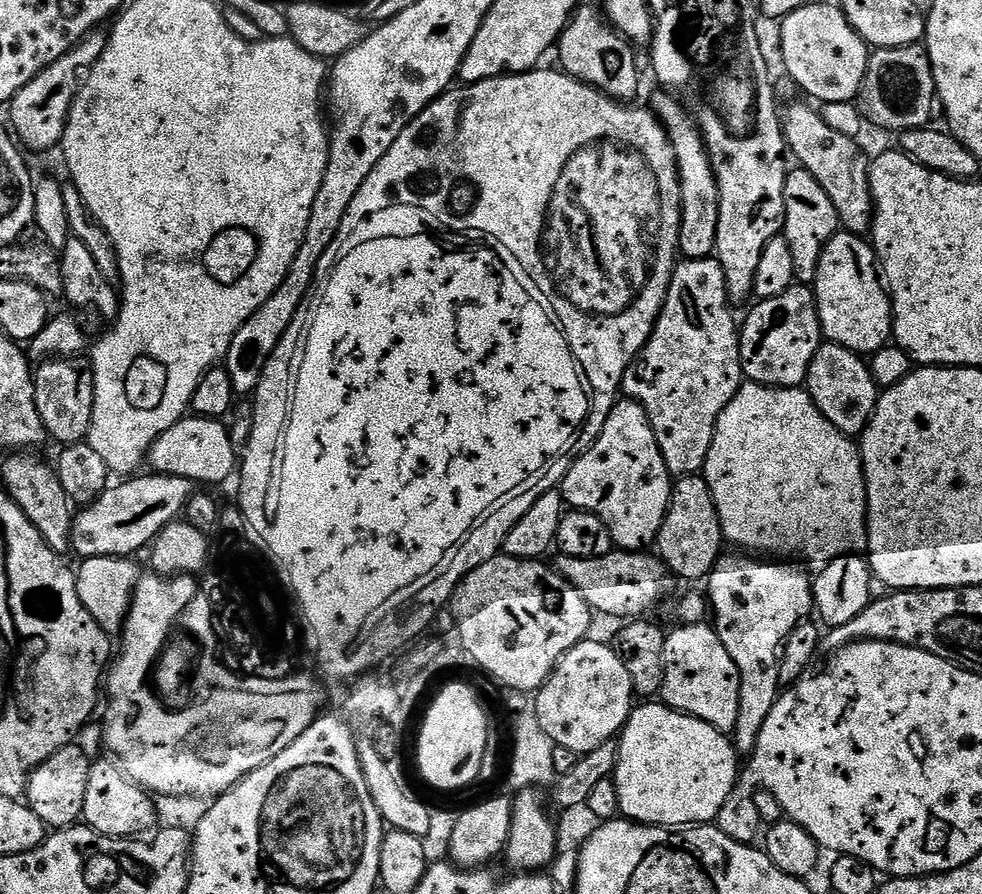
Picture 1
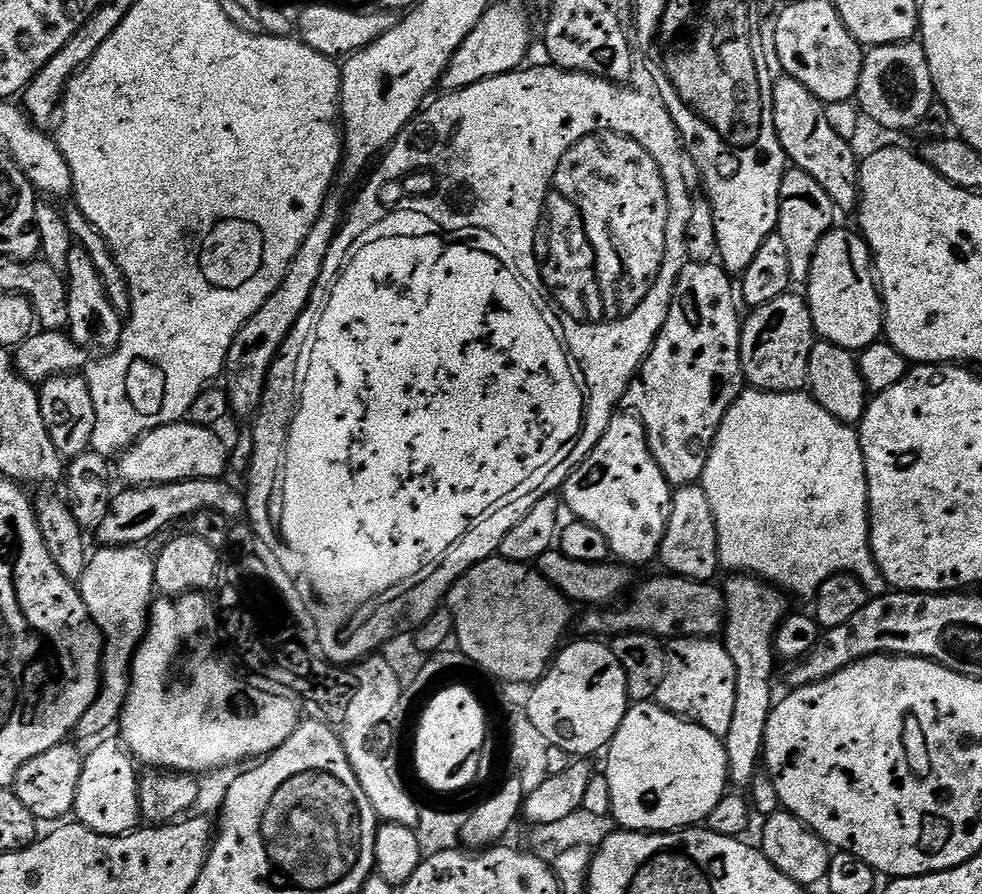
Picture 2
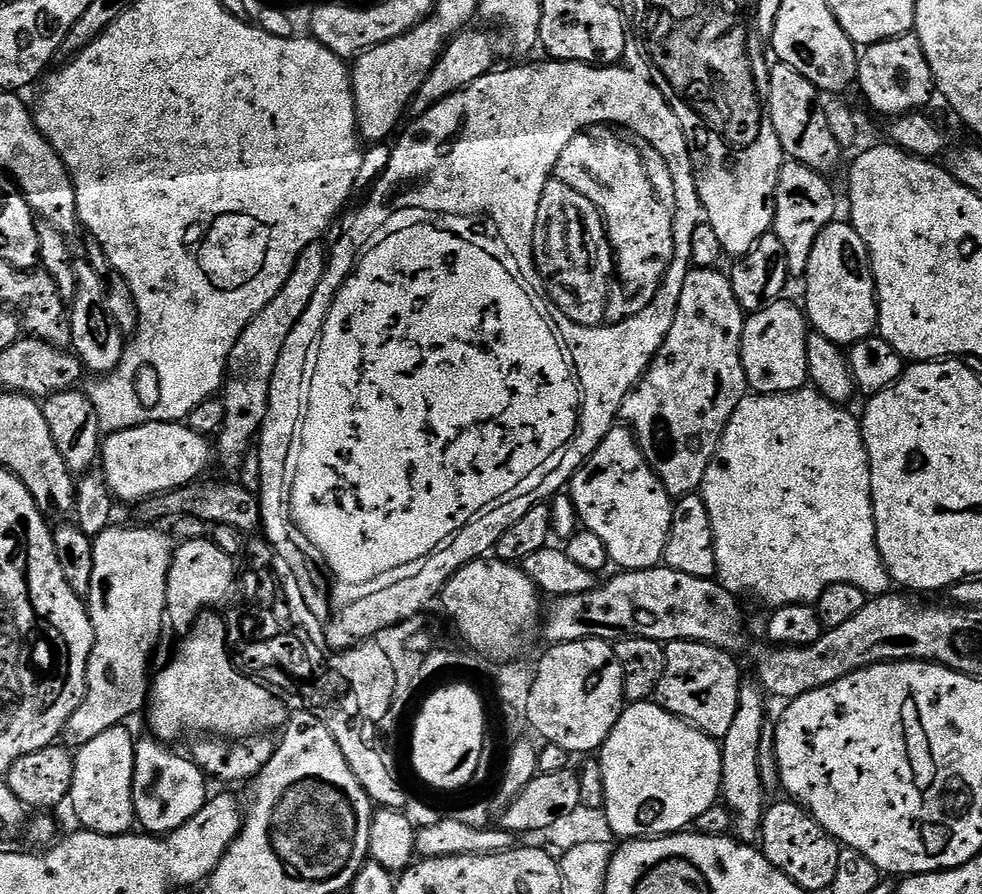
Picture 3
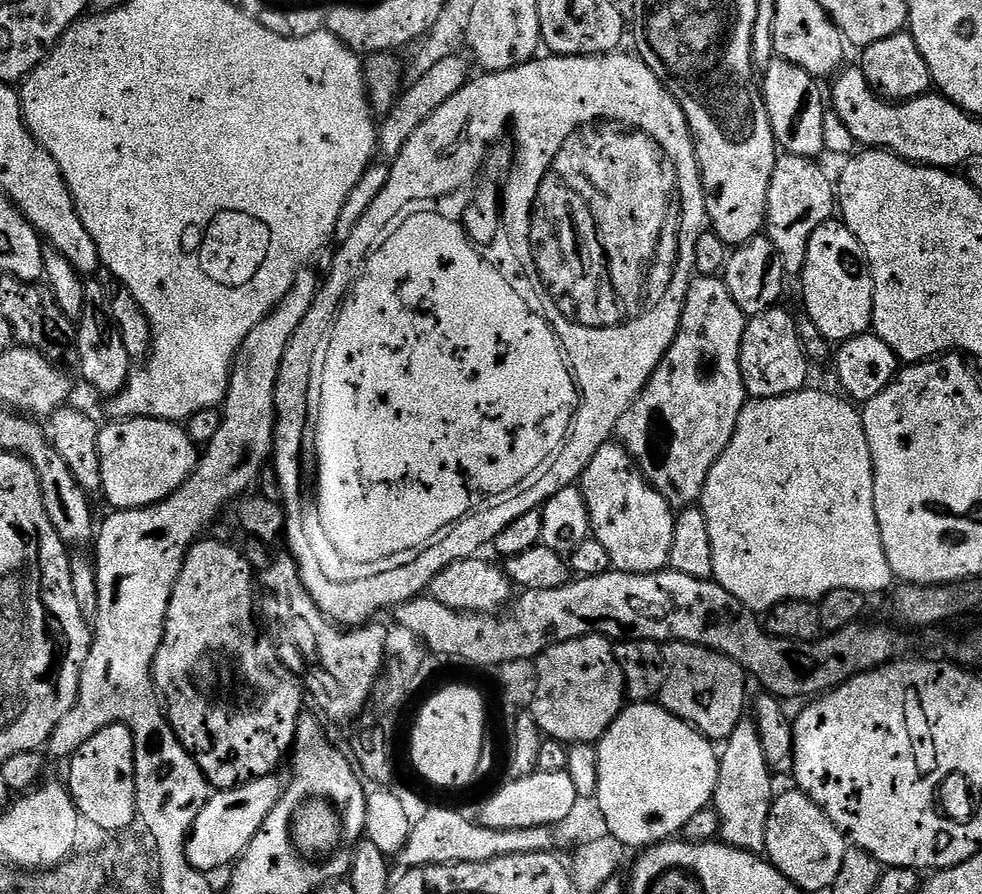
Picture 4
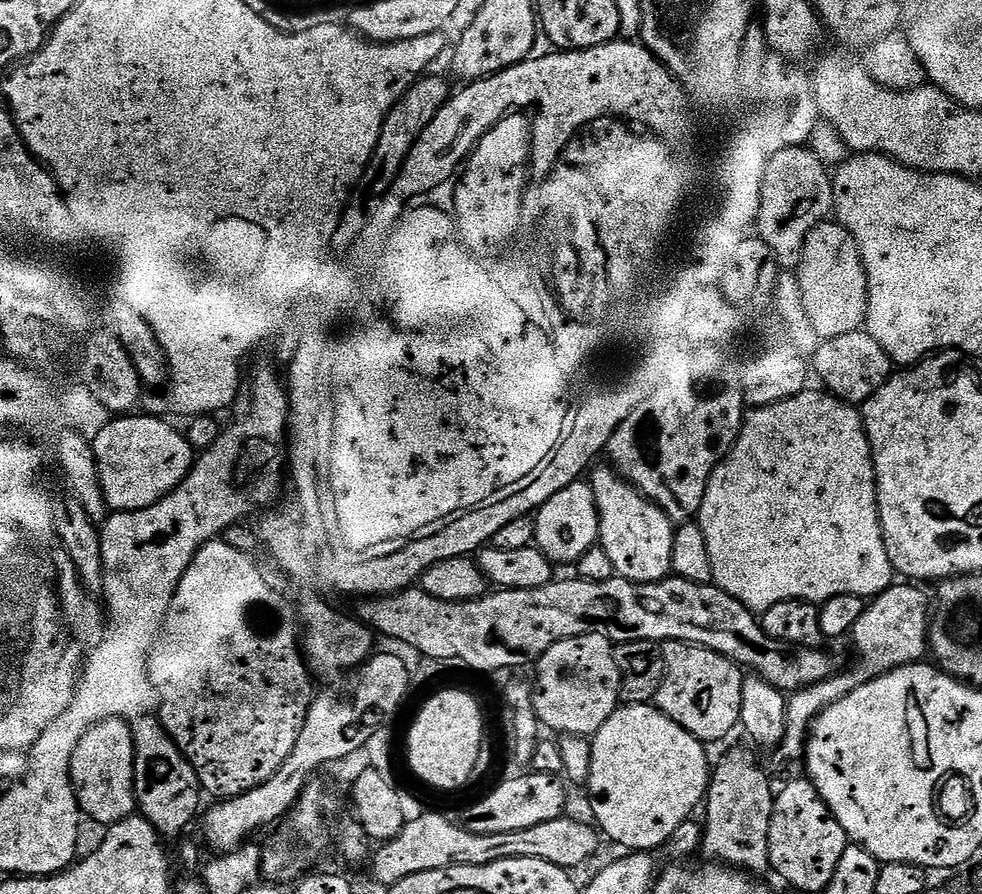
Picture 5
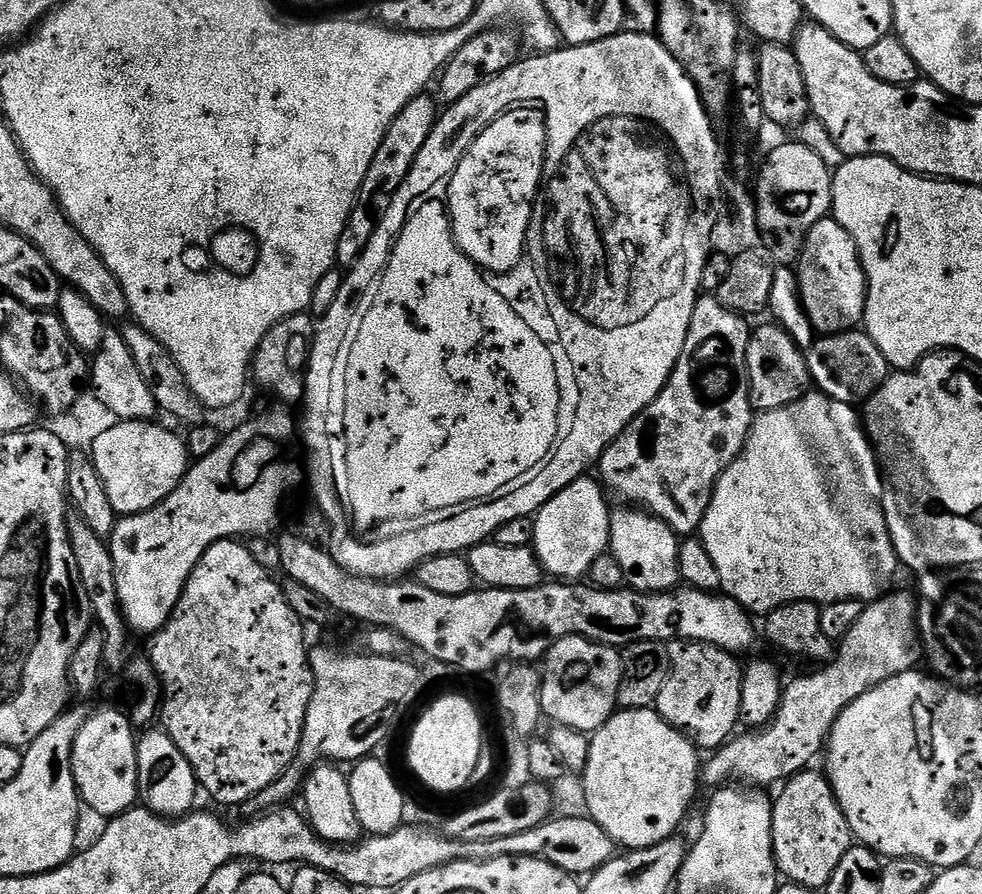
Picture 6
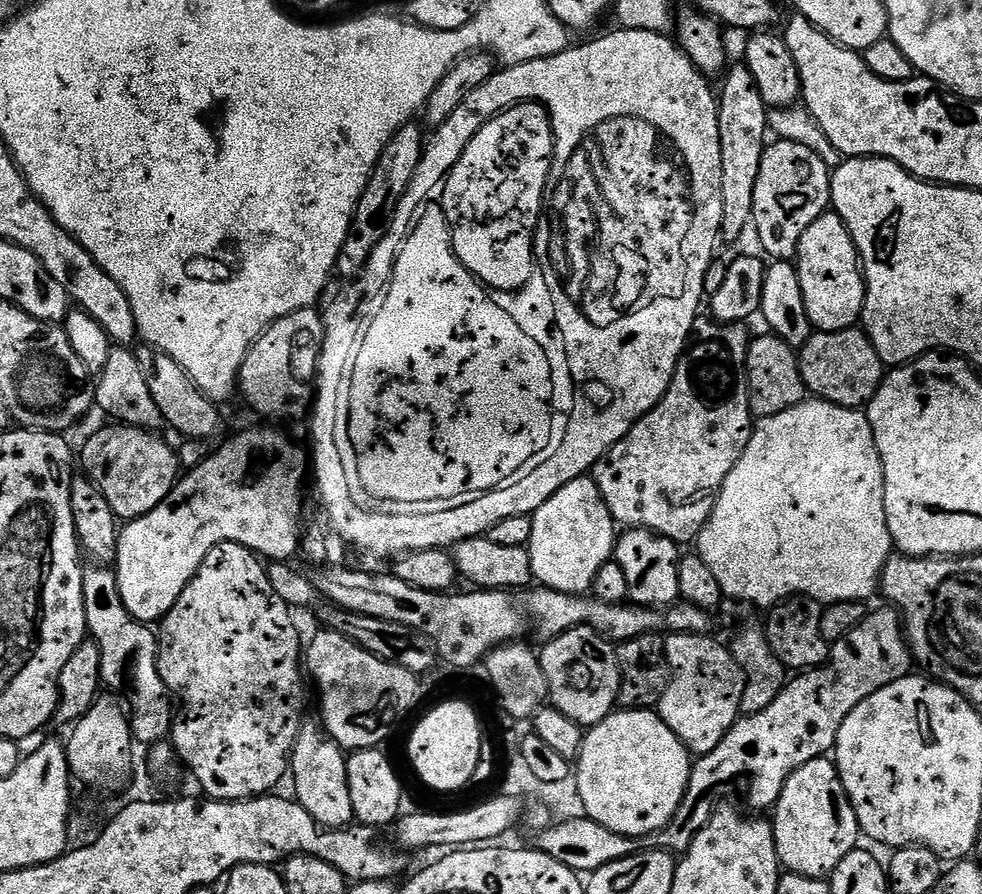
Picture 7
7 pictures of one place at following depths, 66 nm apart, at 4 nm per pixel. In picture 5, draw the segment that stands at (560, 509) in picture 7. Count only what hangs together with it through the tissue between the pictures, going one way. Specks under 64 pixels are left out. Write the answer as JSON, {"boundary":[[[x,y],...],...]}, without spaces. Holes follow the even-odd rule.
{"boundary":[[[579,480],[564,487],[537,511],[535,522],[535,543],[547,554],[549,560],[554,564],[574,564],[586,550],[595,547],[599,541],[600,520],[591,485],[587,481]]]}

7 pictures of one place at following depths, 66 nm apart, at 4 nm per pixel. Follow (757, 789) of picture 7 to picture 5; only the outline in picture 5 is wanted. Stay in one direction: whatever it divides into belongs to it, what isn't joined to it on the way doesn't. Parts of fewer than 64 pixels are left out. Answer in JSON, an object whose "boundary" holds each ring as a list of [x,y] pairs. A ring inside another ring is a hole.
{"boundary":[[[894,582],[882,594],[871,597],[862,618],[854,622],[850,633],[850,641],[852,640],[853,646],[856,647],[856,661],[845,672],[843,669],[837,671],[836,675],[826,678],[826,682],[818,682],[788,696],[788,725],[785,738],[778,747],[778,752],[786,759],[796,760],[799,756],[801,759],[805,755],[808,733],[816,716],[822,714],[822,710],[834,706],[834,702],[858,690],[858,686],[890,670],[925,659],[930,648],[928,629],[934,604],[929,593],[927,596],[920,588],[923,587],[916,582]]]}

